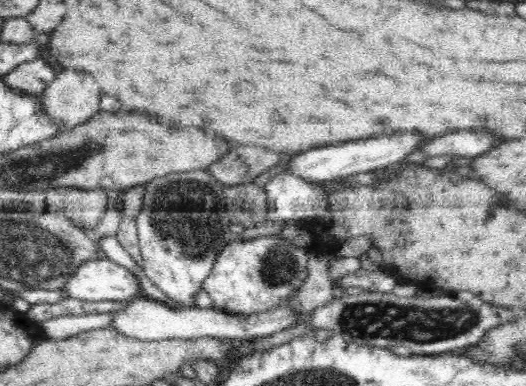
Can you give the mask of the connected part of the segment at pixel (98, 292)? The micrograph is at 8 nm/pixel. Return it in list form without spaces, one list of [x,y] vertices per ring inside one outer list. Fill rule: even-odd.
[[[101,257],[96,261],[87,261],[86,264],[77,269],[77,272],[66,284],[66,288],[60,290],[65,290],[70,298],[86,300],[87,302],[128,301],[143,295],[138,278],[130,270],[107,257]]]

